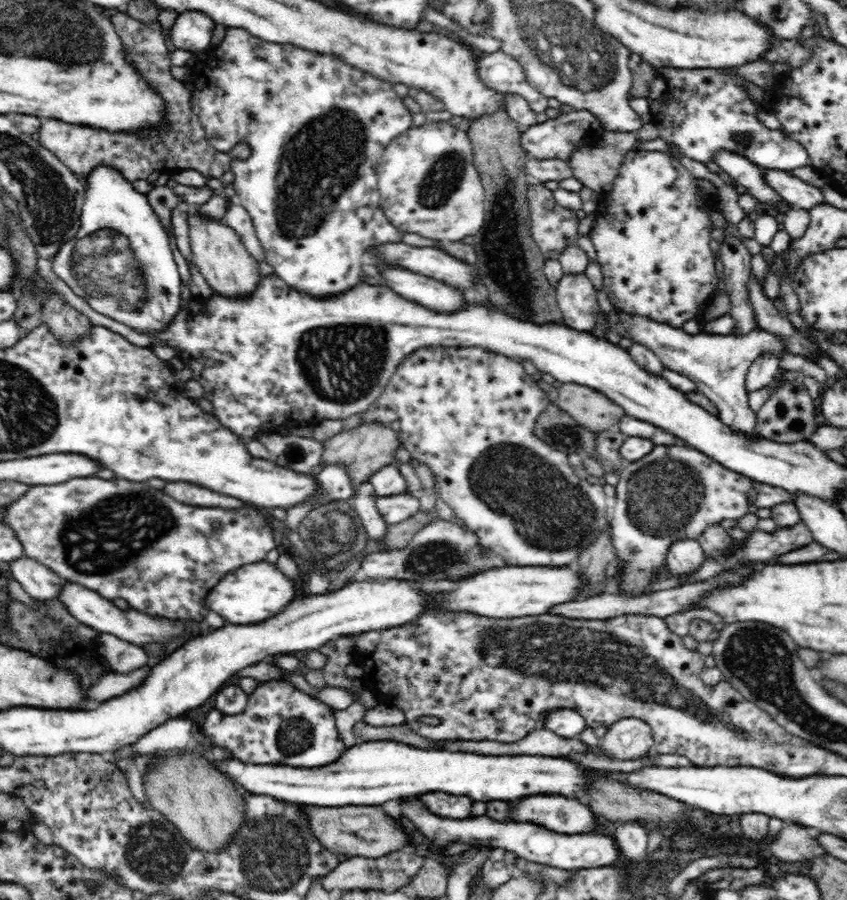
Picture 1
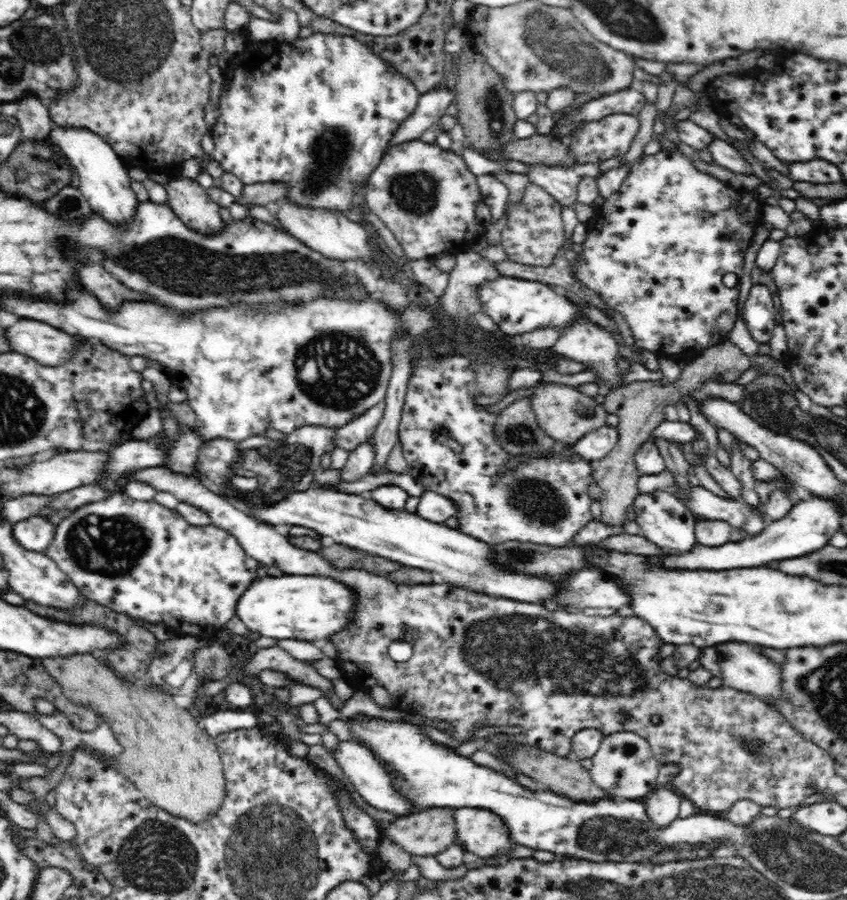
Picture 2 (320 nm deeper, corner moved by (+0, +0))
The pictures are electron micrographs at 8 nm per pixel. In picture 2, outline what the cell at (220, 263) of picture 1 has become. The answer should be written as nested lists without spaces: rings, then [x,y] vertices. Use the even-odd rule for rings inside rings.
[[[173,177],[164,186],[167,204],[186,226],[206,236],[222,232],[226,224],[218,211],[221,206],[208,196],[207,190],[200,187],[196,179]]]

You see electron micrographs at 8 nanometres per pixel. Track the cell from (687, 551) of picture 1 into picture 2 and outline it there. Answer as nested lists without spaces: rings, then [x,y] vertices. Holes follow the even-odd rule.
[[[655,490],[652,493],[638,493],[633,502],[635,521],[640,525],[640,534],[664,549],[666,554],[684,554],[697,543],[695,537],[696,517],[686,505],[671,492]]]

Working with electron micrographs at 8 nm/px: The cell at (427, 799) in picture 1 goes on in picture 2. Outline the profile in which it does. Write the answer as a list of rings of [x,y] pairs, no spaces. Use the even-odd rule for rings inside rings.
[[[456,808],[454,809],[456,819],[458,841],[472,853],[476,858],[485,860],[486,864],[499,864],[510,860],[512,844],[508,827],[496,813],[483,808]]]

